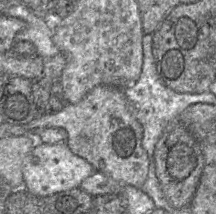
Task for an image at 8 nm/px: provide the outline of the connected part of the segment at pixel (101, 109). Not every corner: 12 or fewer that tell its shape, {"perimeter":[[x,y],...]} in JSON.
{"perimeter":[[96,86],[40,115],[32,136],[64,128],[70,150],[141,188],[149,158],[122,88]]}

